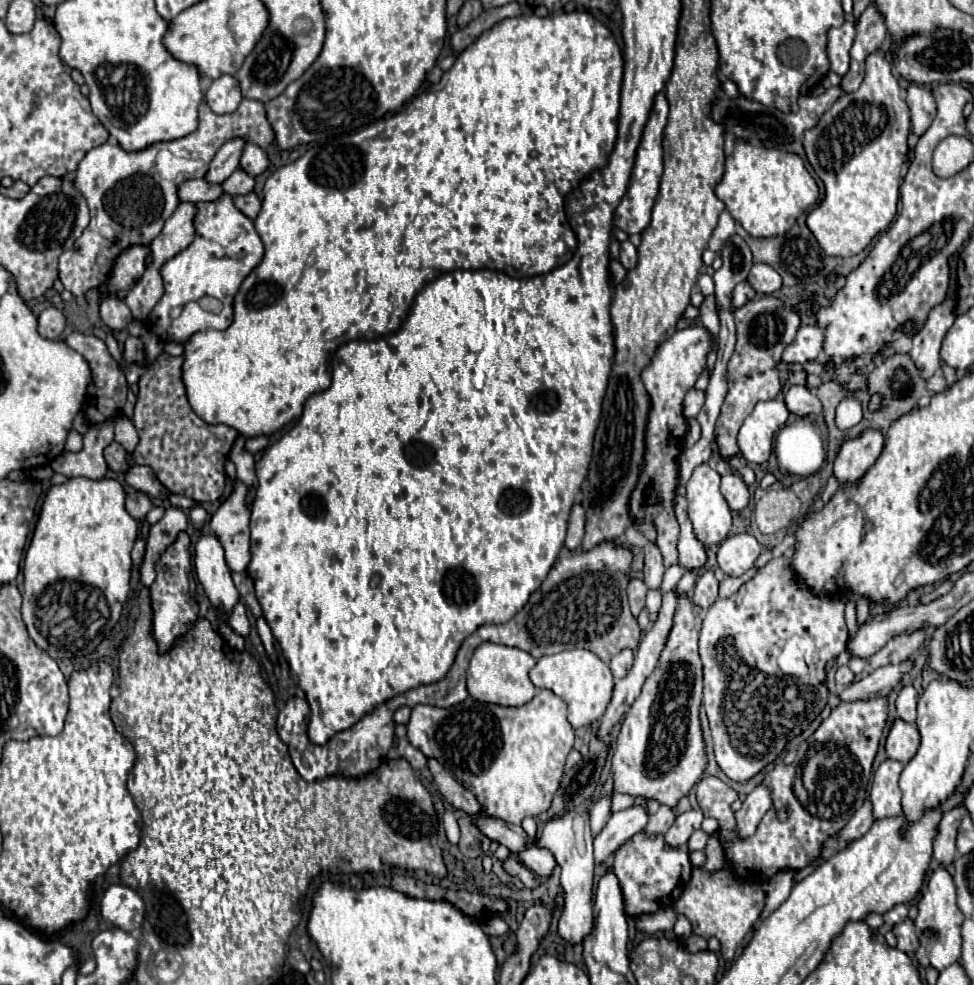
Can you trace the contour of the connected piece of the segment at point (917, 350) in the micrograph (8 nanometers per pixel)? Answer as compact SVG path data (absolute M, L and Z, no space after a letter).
M945 299L941 305L931 309L925 327L913 335L913 349L909 351L909 355L911 355L911 359L923 379L933 377L933 373L941 365L939 351L941 351L941 343L943 343L945 333L949 331L949 327L955 321L953 309L955 309L955 301Z

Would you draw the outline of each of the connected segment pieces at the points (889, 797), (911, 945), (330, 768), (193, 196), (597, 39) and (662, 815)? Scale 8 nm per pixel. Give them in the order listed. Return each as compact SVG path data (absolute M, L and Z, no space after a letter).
M885 759L875 775L873 775L873 783L871 783L871 803L873 803L873 815L875 819L885 819L885 817L895 817L901 815L901 789L899 789L899 775L903 771L903 763L893 761L893 759Z
M905 919L901 921L899 925L893 927L893 933L897 937L897 949L907 953L907 955L913 955L919 947L919 939L915 935L915 923L911 919Z
M393 701L379 705L371 713L367 713L361 721L357 721L353 727L335 733L323 747L315 745L307 737L307 723L309 723L309 707L293 707L287 705L287 709L281 711L281 717L277 719L277 733L281 741L289 747L289 755L293 759L295 769L305 781L317 781L325 779L327 775L341 775L341 777L361 777L381 765L385 759L391 743L393 743L393 711L397 705Z
M193 179L193 181L185 181L185 185L181 185L181 201L191 201L191 203L217 201L221 195L223 195L223 187L209 185L205 179Z
M569 11L569 13L557 13L557 15L547 15L547 17L537 17L535 13L531 15L519 15L519 17L509 17L509 19L503 19L499 21L495 27L483 31L479 35L477 41L473 41L467 49L463 49L455 61L455 65L443 73L441 81L435 84L428 84L424 86L421 93L417 97L413 97L413 101L403 107L401 111L397 113L391 113L383 119L379 119L377 123L371 123L369 127L353 133L353 135L347 135L347 137L341 137L333 143L327 143L323 147L311 147L307 149L307 153L303 157L299 157L297 161L289 163L289 165L283 165L279 167L265 183L265 197L263 197L263 207L261 207L261 213L257 215L255 219L255 229L265 245L265 257L263 261L259 263L259 267L255 269L255 275L259 281L253 281L251 285L245 287L245 291L239 291L235 295L235 317L233 317L233 323L229 329L225 329L223 333L217 333L213 329L209 331L199 331L195 333L187 343L185 343L185 389L187 389L187 397L189 397L189 403L193 407L193 411L205 421L205 423L225 423L233 429L237 429L243 437L255 437L255 435L271 435L273 431L281 429L283 425L287 425L289 421L295 421L301 417L301 409L303 409L303 403L307 401L307 397L311 397L313 393L319 393L319 391L325 391L329 385L331 385L331 371L329 371L329 365L331 365L331 357L335 353L335 349L339 345L343 345L345 341L355 341L355 339L377 339L377 337L383 337L385 333L393 333L393 329L397 329L397 325L401 325L401 321L405 321L411 305L413 305L413 295L419 293L419 287L427 285L429 281L437 279L441 273L449 273L453 269L493 269L493 271L503 271L503 273L509 273L509 277L535 277L535 275L543 275L543 273L549 273L551 269L555 267L561 267L565 265L565 261L569 261L569 257L573 257L573 253L577 251L577 235L575 231L571 229L571 225L567 223L567 215L565 215L565 195L569 195L583 179L587 179L593 171L605 167L609 163L609 155L615 147L615 139L617 139L617 115L619 115L619 95L621 95L621 81L623 81L623 67L625 67L625 61L623 61L623 53L615 41L615 37L611 35L611 31L599 21L595 19L589 11Z
M663 805L663 807L659 807L659 811L655 815L649 815L649 821L647 821L643 833L647 837L655 837L659 833L665 833L673 825L673 821L675 821L675 811L665 809L665 805Z

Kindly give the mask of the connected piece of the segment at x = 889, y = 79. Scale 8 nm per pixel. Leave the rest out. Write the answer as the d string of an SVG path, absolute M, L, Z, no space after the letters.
M883 49L873 51L867 57L867 73L861 87L853 93L841 95L829 111L821 115L815 129L807 129L803 137L803 147L813 171L825 185L823 201L807 215L807 227L817 239L819 247L831 257L853 257L861 253L871 239L885 231L897 213L901 167L907 153L909 137L909 107L901 99L901 87L891 73L891 61L887 61Z

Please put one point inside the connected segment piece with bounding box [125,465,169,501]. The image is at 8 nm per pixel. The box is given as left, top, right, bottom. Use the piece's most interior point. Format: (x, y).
(143, 479)

